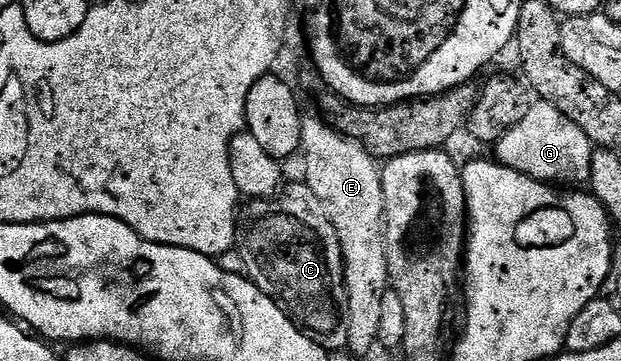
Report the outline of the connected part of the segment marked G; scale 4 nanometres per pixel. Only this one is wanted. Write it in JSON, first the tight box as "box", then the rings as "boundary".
{"box":[494,101,593,188],"boundary":[[[537,101],[530,112],[526,112],[526,120],[522,120],[522,124],[510,128],[510,132],[497,140],[494,150],[495,161],[539,182],[561,182],[564,188],[580,188],[583,182],[585,185],[592,180],[593,142],[582,128],[578,128],[578,124],[574,124],[574,120],[562,116],[562,112],[549,102]]]}

